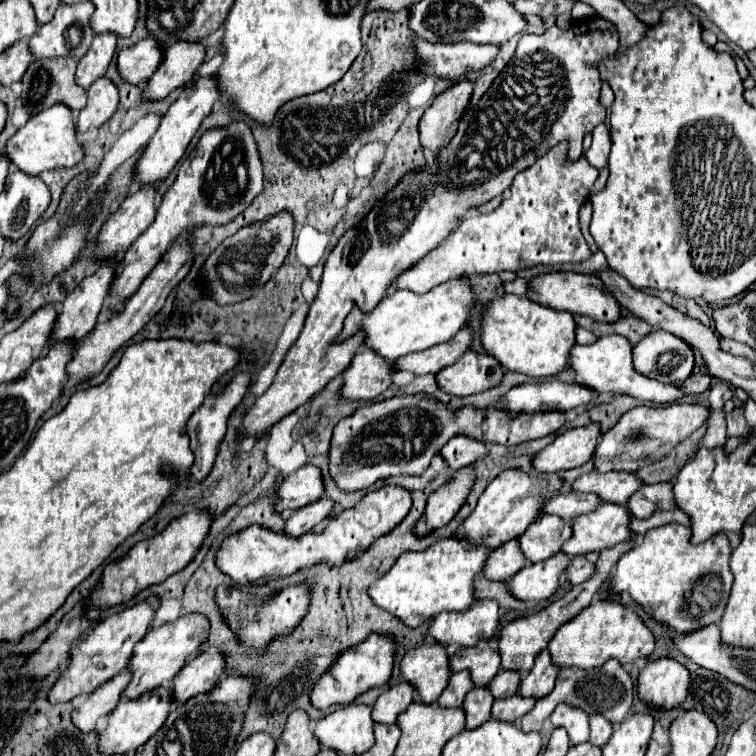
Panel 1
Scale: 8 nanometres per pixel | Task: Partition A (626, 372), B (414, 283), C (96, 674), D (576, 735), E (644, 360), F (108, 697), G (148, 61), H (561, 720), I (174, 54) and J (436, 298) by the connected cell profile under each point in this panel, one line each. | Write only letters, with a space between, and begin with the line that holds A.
A
B
C
D H
E
F
G
I
J

